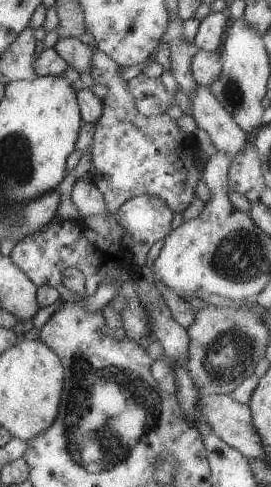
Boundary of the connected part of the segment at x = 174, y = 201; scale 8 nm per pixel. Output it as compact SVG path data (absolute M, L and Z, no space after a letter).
M93 49L91 77L95 84L105 85L109 94L103 99L103 115L97 123L91 145L92 186L103 194L106 212L112 215L123 203L148 194L163 199L174 213L182 213L197 197L197 183L206 178L198 151L195 151L194 158L189 157L185 148L186 135L169 115L146 117L137 111L127 81L119 75L119 67L109 55Z

